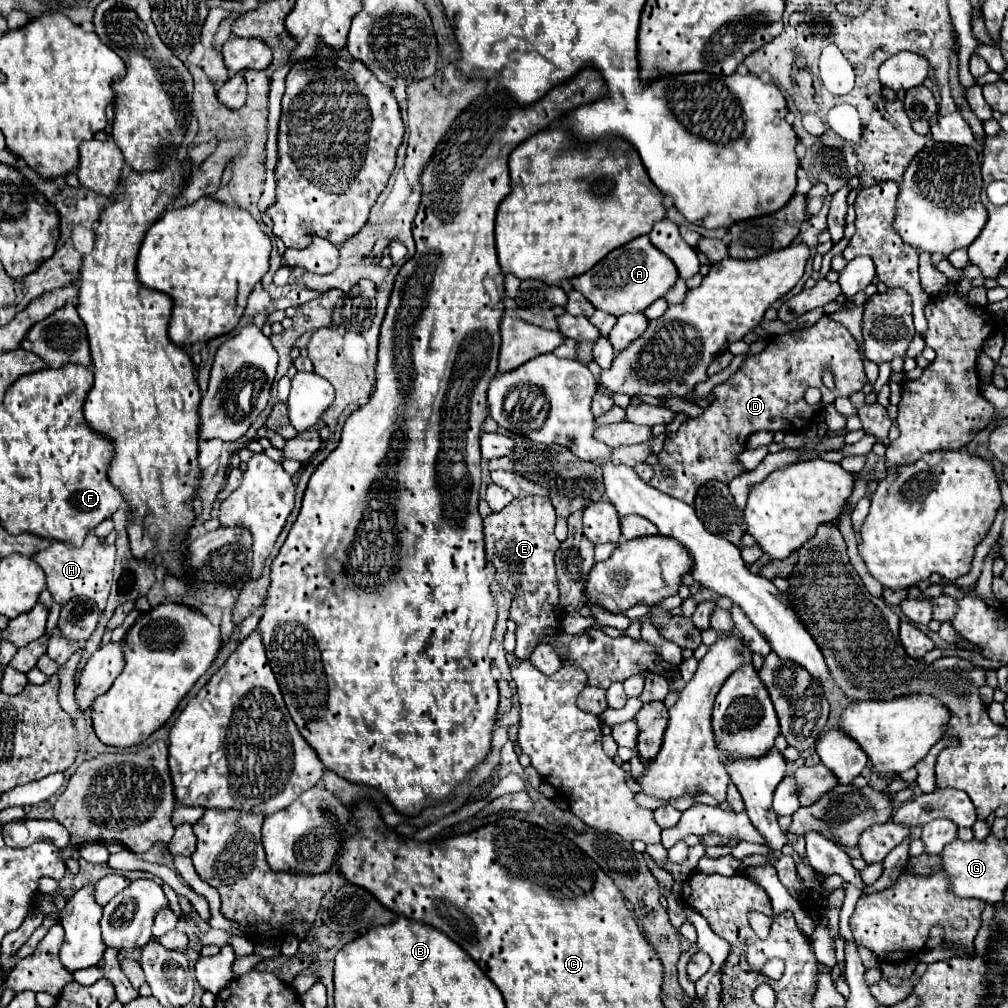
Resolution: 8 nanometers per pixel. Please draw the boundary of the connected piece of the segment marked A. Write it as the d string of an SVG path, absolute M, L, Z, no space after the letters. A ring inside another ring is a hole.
M641 236L609 252L599 264L595 264L585 274L571 278L571 284L597 310L609 312L619 318L629 312L643 312L651 302L663 298L677 278L679 276L677 268L673 268L673 262L661 250L653 248L647 236Z

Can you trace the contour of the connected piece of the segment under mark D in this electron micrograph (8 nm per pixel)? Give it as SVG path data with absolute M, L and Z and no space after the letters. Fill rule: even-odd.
M823 316L809 328L771 336L759 354L749 356L729 380L713 388L713 402L699 418L687 418L679 430L665 440L649 484L663 494L693 504L697 490L705 482L719 480L729 484L735 476L747 472L747 468L739 462L739 454L747 450L747 440L753 432L797 432L813 420L815 406L807 406L803 398L809 386L821 390L821 406L827 406L835 402L837 396L861 392L865 384L867 376L857 340L843 324L831 320L829 316ZM825 364L831 366L835 376L833 390L825 388L821 380ZM663 466L673 468L673 476L665 476L661 472Z

